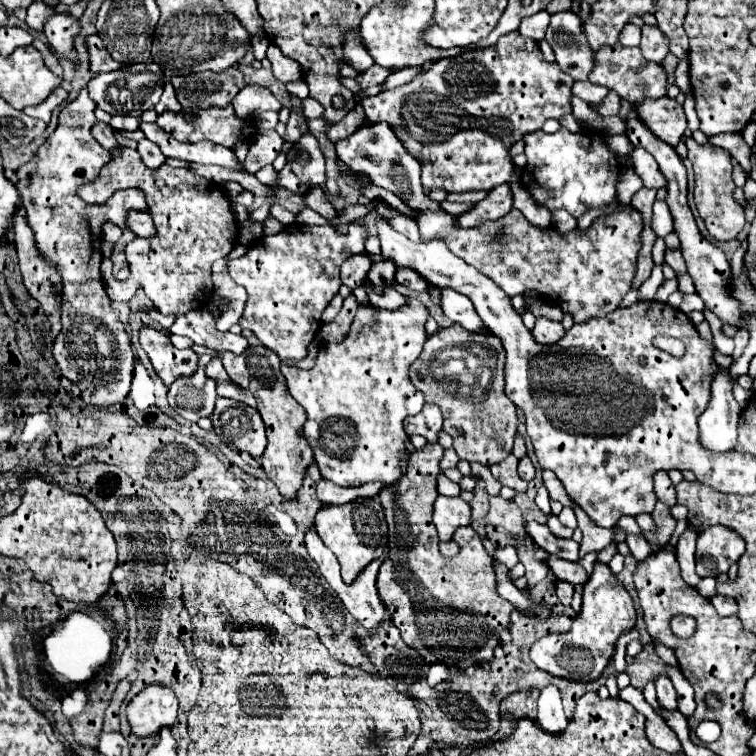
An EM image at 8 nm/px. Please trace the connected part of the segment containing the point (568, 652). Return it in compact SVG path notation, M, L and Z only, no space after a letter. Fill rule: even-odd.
M595 561L595 569L589 577L589 583L585 583L583 589L583 607L575 617L573 627L563 635L547 635L539 639L531 647L531 661L539 669L555 677L565 677L573 681L599 679L601 671L605 669L615 651L619 635L633 625L635 625L635 609L629 593L605 563Z

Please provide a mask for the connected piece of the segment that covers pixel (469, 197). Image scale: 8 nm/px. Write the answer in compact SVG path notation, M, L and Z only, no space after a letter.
M469 191L469 193L449 193L447 201L459 201L459 203L477 203L487 195L487 191Z

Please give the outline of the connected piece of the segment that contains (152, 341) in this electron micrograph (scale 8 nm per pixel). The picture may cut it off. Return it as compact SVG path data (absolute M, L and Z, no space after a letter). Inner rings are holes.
M141 327L139 341L165 385L171 385L179 375L191 375L197 369L197 353L193 349L177 349L161 331Z

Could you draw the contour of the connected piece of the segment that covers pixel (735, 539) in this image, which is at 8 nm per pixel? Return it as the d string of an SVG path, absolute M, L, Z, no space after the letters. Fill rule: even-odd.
M709 527L697 539L697 575L715 577L727 573L731 563L745 553L745 541L727 527Z

